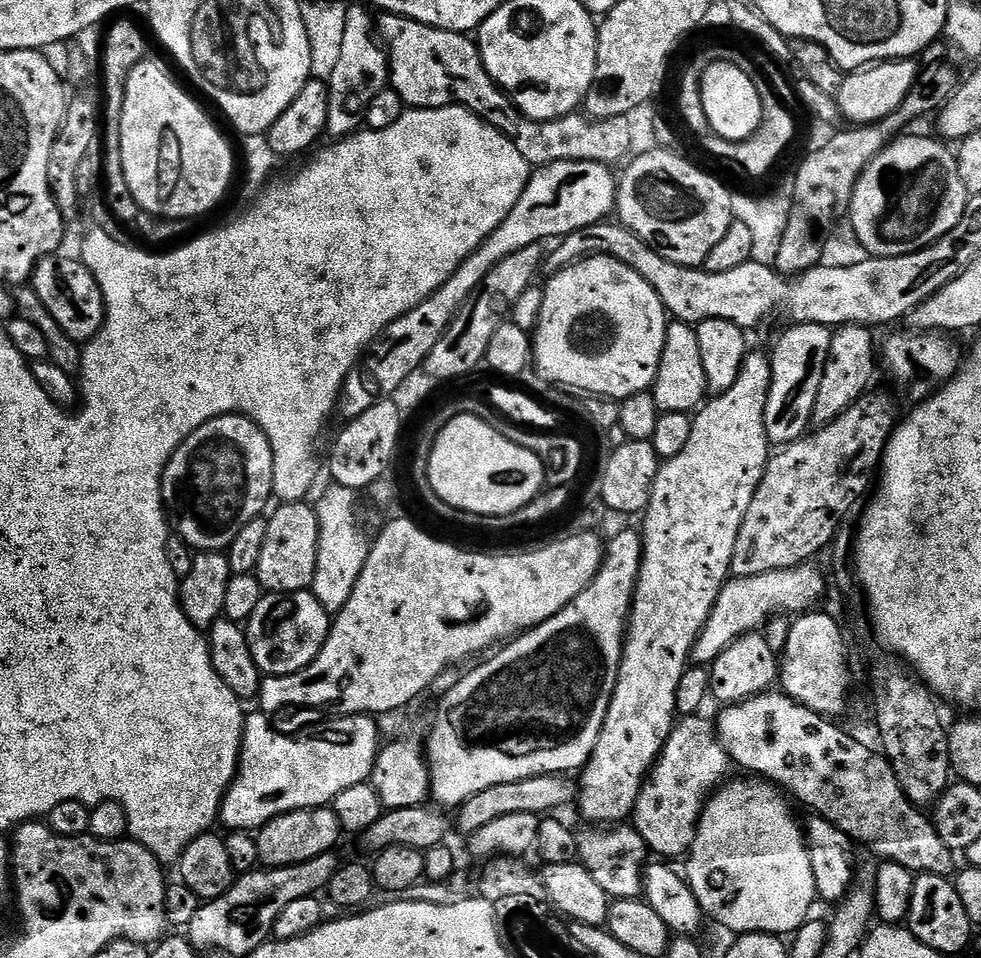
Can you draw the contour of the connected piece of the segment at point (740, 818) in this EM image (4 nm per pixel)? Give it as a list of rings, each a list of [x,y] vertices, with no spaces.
[[[763,778],[744,779],[748,780],[729,779],[709,796],[696,825],[692,851],[686,856],[686,879],[705,917],[709,921],[717,920],[733,934],[766,932],[778,937],[783,937],[784,932],[795,934],[809,919],[812,903],[818,900],[812,853],[808,851],[804,828],[801,821],[800,824],[796,821],[785,793],[775,784]]]

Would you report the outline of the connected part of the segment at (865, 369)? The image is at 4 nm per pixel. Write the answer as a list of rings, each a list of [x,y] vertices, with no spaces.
[[[845,324],[832,332],[830,354],[824,367],[822,383],[818,385],[818,398],[814,398],[812,424],[823,426],[838,418],[853,402],[869,391],[876,368],[878,372],[878,344],[872,341],[871,327],[863,324]]]

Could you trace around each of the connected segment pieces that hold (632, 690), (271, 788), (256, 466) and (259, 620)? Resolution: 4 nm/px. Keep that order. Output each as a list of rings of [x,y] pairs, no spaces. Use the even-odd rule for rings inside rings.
[[[749,351],[730,390],[720,396],[712,396],[695,413],[686,447],[674,454],[674,458],[663,461],[658,478],[654,478],[650,502],[642,513],[644,558],[632,599],[632,614],[628,617],[624,657],[620,660],[614,698],[610,702],[606,722],[602,722],[602,734],[598,734],[592,756],[578,776],[578,805],[589,825],[615,826],[631,817],[648,773],[677,723],[675,696],[679,683],[690,667],[694,642],[702,626],[706,626],[706,618],[710,618],[710,610],[722,586],[729,579],[738,530],[742,530],[742,518],[746,518],[746,510],[750,510],[750,502],[754,502],[754,494],[770,459],[764,415],[771,381],[769,353]]]
[[[256,710],[244,721],[244,742],[240,747],[240,765],[236,777],[228,787],[224,802],[220,807],[221,825],[233,832],[251,832],[270,823],[287,812],[303,808],[323,808],[342,794],[349,786],[358,786],[371,777],[376,756],[382,747],[377,721],[370,716],[342,716],[331,718],[313,730],[312,736],[287,736],[271,724],[265,713]]]
[[[233,414],[206,422],[180,443],[180,448],[170,458],[164,471],[164,507],[168,510],[168,519],[175,535],[182,537],[197,553],[227,553],[234,538],[238,538],[242,526],[265,515],[264,507],[267,506],[268,499],[271,501],[274,496],[273,474],[274,454],[268,441],[268,433],[263,432],[254,421],[247,416]]]
[[[311,591],[264,594],[246,621],[250,654],[264,676],[289,676],[314,662],[332,628],[330,613]]]

